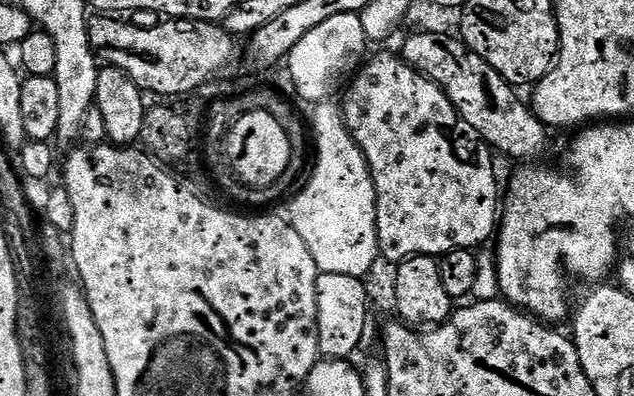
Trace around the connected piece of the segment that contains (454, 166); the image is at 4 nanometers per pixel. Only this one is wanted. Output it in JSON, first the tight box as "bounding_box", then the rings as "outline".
{"bounding_box":[340,55,500,262],"outline":[[[401,55],[378,56],[375,60],[367,59],[359,67],[349,81],[345,89],[346,97],[340,100],[342,116],[346,119],[346,129],[352,134],[356,146],[366,159],[366,165],[370,167],[372,182],[376,190],[376,230],[378,231],[378,251],[393,262],[409,260],[411,256],[432,256],[439,258],[446,252],[458,249],[474,250],[477,244],[482,244],[486,239],[493,237],[496,232],[496,221],[500,216],[500,184],[494,181],[494,160],[490,145],[483,143],[476,130],[468,122],[458,116],[452,102],[446,97],[444,90],[426,76],[422,75],[407,64]]]}

